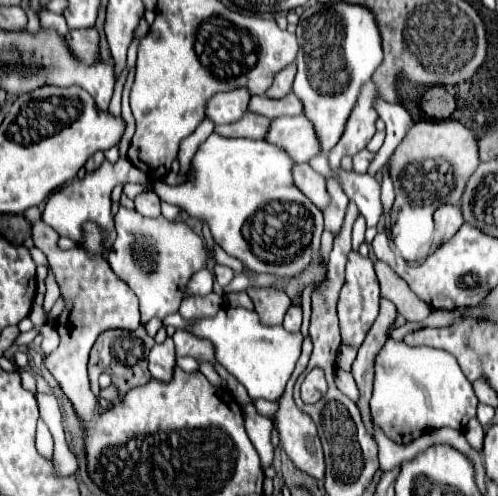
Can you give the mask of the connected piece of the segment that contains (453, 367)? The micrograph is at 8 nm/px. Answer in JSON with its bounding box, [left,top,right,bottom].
[371,338,477,444]

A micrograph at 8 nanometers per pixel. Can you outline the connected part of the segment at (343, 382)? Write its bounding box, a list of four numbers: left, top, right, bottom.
[335,370,357,400]

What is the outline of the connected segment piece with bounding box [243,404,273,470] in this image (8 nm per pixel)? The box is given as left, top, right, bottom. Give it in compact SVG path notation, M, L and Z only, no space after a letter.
M247 404L243 408L245 412L245 430L261 458L261 468L267 470L273 460L273 444L271 444L271 432L273 432L273 422L265 416L261 416L253 404Z

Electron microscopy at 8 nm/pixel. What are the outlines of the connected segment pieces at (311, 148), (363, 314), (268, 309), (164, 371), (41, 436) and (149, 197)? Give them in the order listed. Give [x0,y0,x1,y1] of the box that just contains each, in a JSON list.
[[265,116,319,162],[337,250,381,346],[247,288,291,326],[149,336,175,382],[37,420,53,458],[135,192,161,216]]

